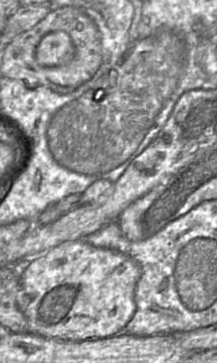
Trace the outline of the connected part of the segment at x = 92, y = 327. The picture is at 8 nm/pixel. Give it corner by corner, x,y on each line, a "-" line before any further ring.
82,239
66,241
29,263
20,277
17,303
26,317
29,333
65,341
107,338
117,335
131,320
136,309
134,292
139,277
138,263
124,253
95,247

